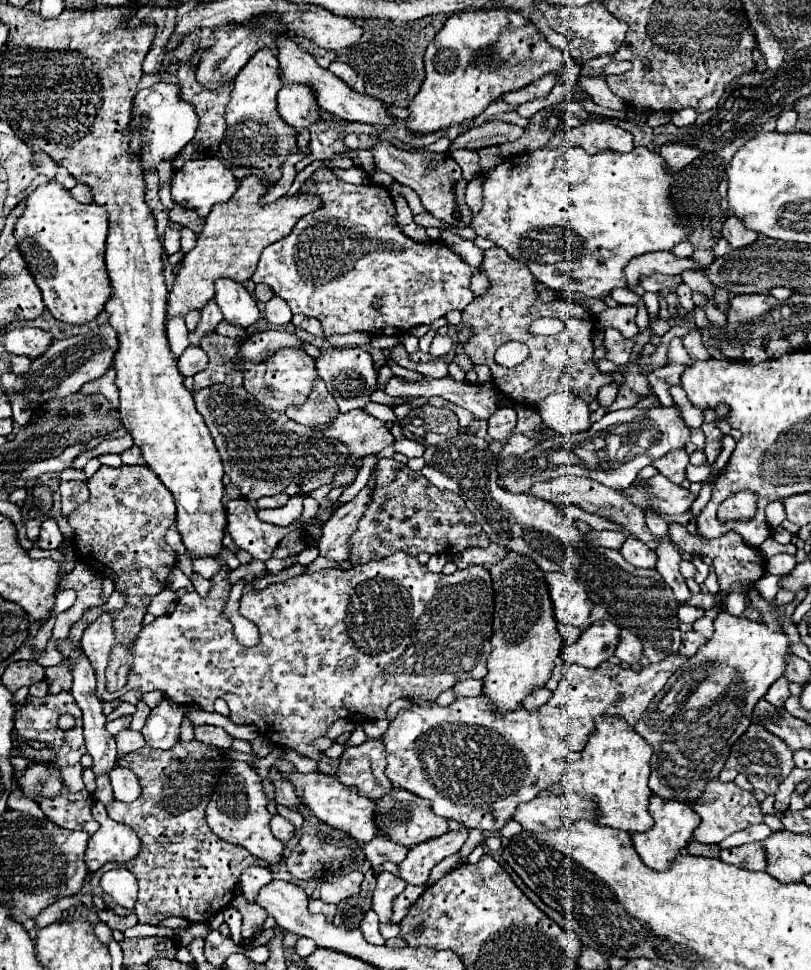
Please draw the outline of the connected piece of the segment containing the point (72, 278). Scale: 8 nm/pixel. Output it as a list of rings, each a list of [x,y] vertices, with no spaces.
[[[55,180],[43,182],[27,192],[25,210],[17,218],[13,234],[17,240],[17,248],[21,250],[21,256],[27,262],[27,268],[43,294],[45,306],[57,320],[67,324],[85,324],[91,322],[103,310],[105,302],[109,300],[111,286],[103,258],[105,238],[107,238],[107,212],[99,204],[95,202],[81,204],[59,182]]]

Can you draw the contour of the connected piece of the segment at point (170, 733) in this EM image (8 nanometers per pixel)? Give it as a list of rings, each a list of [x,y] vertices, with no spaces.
[[[163,698],[159,706],[155,706],[149,712],[149,718],[141,728],[147,746],[163,750],[171,748],[179,738],[179,726],[183,716],[185,716],[185,706]]]

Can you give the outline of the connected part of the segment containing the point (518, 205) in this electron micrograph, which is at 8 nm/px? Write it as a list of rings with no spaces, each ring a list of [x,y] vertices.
[[[579,146],[541,148],[541,152],[513,156],[485,172],[483,206],[473,214],[469,226],[477,236],[489,238],[505,248],[511,258],[527,264],[547,288],[605,298],[613,288],[627,286],[623,268],[631,258],[655,250],[671,250],[685,240],[689,228],[677,222],[669,204],[669,188],[671,174],[665,170],[663,158],[645,146],[637,146],[629,154],[613,150],[589,154]]]

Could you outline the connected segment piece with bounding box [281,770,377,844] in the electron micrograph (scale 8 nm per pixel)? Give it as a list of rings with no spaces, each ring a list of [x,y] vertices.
[[[319,770],[315,772],[291,772],[291,774],[281,774],[287,782],[291,782],[299,794],[303,794],[307,806],[313,810],[315,816],[319,816],[323,822],[337,826],[339,830],[349,832],[353,838],[357,838],[361,844],[369,842],[375,834],[377,834],[377,826],[373,822],[373,810],[375,810],[375,802],[369,798],[359,796],[357,788],[353,786],[345,786],[341,782],[337,782],[335,776],[329,774],[321,774]]]

